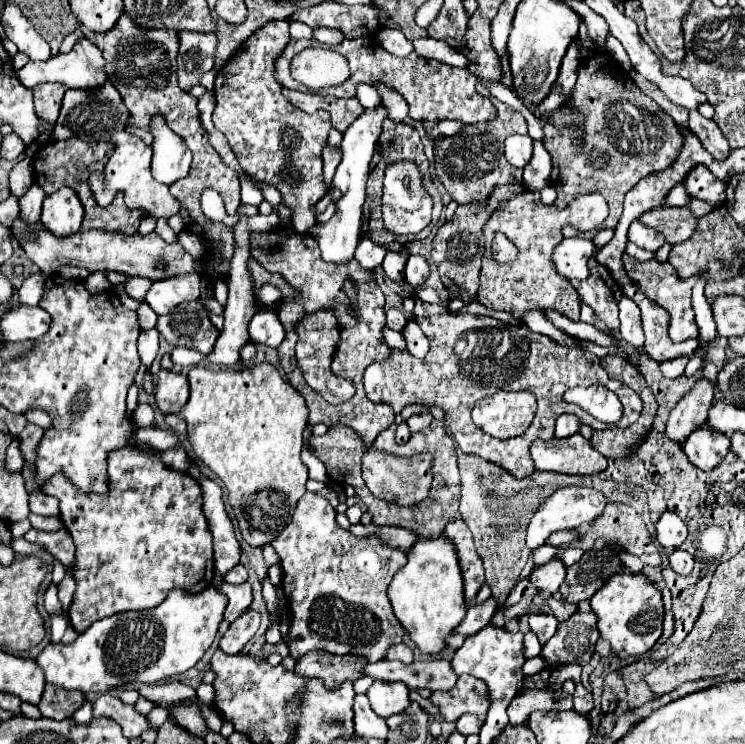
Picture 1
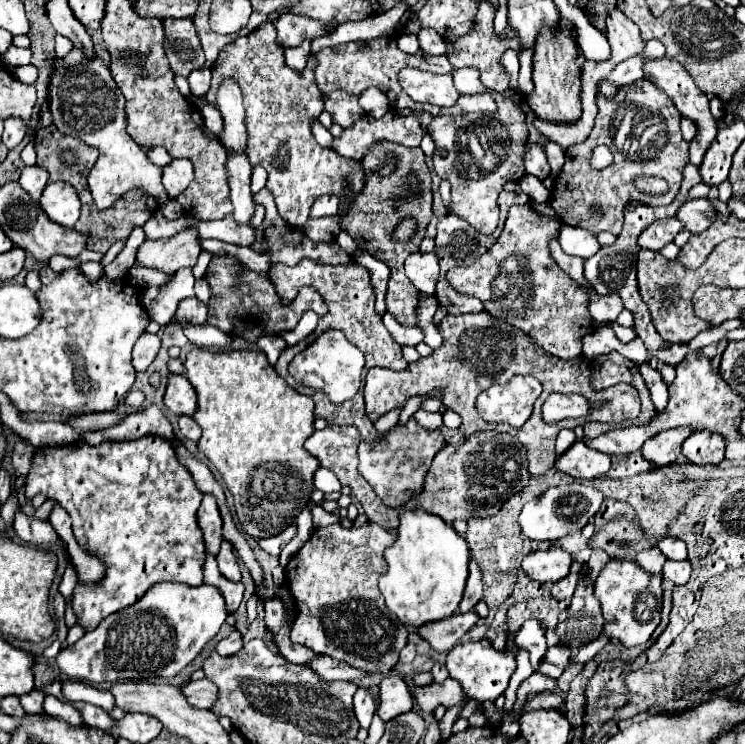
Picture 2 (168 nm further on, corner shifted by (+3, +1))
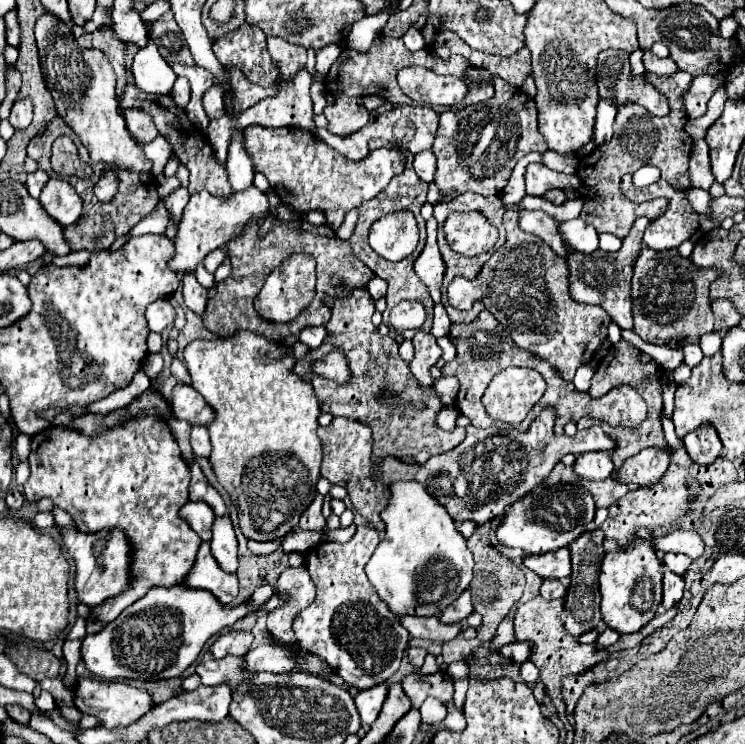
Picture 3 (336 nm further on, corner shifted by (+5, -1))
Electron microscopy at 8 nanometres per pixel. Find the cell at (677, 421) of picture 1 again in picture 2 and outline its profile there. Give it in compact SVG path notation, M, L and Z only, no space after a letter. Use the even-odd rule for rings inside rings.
M678 428L678 430L666 430L658 436L652 436L642 446L642 456L646 456L650 462L654 462L658 468L668 466L678 458L682 450L682 442L692 434L692 428Z

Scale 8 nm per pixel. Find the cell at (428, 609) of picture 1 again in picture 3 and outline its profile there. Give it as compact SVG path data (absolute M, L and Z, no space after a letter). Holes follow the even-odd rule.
M394 482L390 486L390 500L388 506L382 510L380 518L384 520L384 538L376 546L370 562L366 564L366 574L370 582L376 586L378 594L386 600L390 610L398 616L412 614L412 616L438 616L448 604L452 604L472 582L472 552L466 546L466 538L458 532L456 522L444 510L444 506L428 494L428 490L420 482Z

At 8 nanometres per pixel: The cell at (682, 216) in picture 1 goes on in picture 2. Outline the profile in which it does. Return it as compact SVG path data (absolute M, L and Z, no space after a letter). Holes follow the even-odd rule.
M698 198L682 204L676 212L676 218L684 224L686 230L700 234L712 225L716 212L708 198Z

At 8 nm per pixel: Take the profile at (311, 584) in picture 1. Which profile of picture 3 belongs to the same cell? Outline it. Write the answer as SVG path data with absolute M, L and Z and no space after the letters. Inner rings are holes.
M358 526L350 542L324 542L320 548L306 552L306 568L316 584L316 600L292 622L298 648L328 660L348 690L368 690L386 682L398 670L408 644L408 630L378 596L364 572L378 542L380 536L372 526Z

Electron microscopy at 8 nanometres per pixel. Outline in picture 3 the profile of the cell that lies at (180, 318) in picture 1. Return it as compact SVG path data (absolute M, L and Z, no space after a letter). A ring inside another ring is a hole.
M186 272L182 278L182 288L184 288L184 302L188 308L192 308L198 316L202 316L208 300L208 290L198 284L194 272Z

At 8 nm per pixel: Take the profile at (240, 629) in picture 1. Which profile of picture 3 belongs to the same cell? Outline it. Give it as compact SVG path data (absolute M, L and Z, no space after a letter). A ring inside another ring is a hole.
M226 632L222 636L218 636L218 640L210 646L210 652L216 656L216 658L224 658L228 654L232 656L244 656L250 646L252 646L252 632Z

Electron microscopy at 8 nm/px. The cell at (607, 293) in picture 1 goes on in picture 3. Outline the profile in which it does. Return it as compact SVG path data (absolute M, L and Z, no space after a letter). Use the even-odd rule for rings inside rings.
M520 208L520 210L518 210L518 224L520 224L520 228L524 228L524 232L536 234L536 236L542 238L558 256L566 258L568 248L564 246L564 240L562 240L562 236L558 234L558 222L556 222L552 216L548 216L548 214L542 212L542 210L526 210L526 208Z

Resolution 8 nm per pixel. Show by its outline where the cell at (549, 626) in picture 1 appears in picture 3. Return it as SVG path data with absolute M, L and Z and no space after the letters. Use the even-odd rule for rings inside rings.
M512 642L508 646L498 648L498 654L512 660L512 662L526 662L530 658L530 648L524 642Z

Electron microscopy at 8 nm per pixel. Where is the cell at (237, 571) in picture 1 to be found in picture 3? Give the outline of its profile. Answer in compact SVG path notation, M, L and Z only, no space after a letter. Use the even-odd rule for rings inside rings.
M216 516L214 524L212 524L212 554L216 556L218 564L226 570L226 572L236 572L238 568L238 542L236 542L236 534L232 528L232 522L228 516Z

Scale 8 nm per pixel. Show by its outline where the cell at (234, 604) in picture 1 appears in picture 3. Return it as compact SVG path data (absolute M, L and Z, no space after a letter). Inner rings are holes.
M202 542L196 562L188 576L184 578L186 588L200 588L212 592L222 604L230 604L238 596L236 574L230 574L220 568L216 558L210 552L210 542Z

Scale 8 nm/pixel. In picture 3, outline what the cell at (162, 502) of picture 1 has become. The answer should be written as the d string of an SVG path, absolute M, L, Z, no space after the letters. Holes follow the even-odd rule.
M142 414L100 436L50 426L46 432L32 436L28 464L30 478L24 484L28 502L38 502L46 496L76 518L80 532L122 526L132 542L134 580L124 594L92 608L100 622L116 620L124 608L140 600L152 586L170 588L184 582L202 540L178 516L180 506L188 502L190 470L164 418Z

